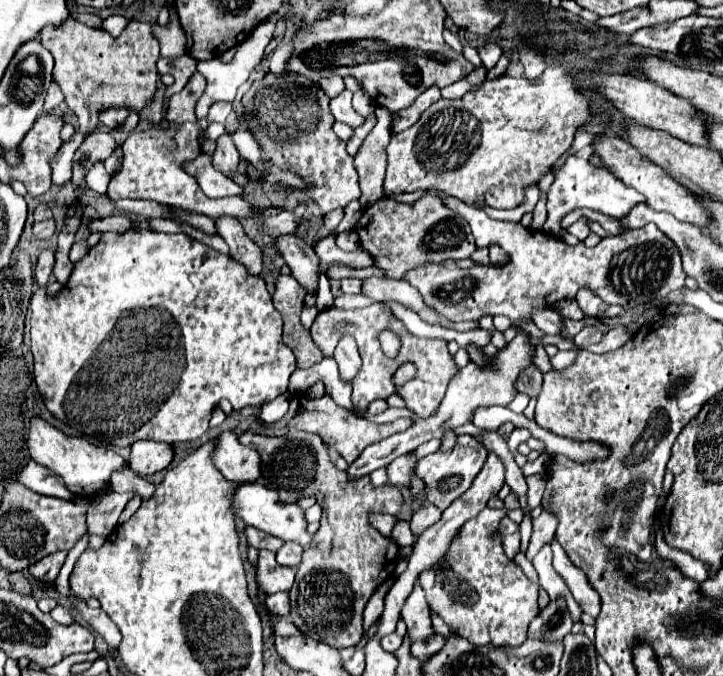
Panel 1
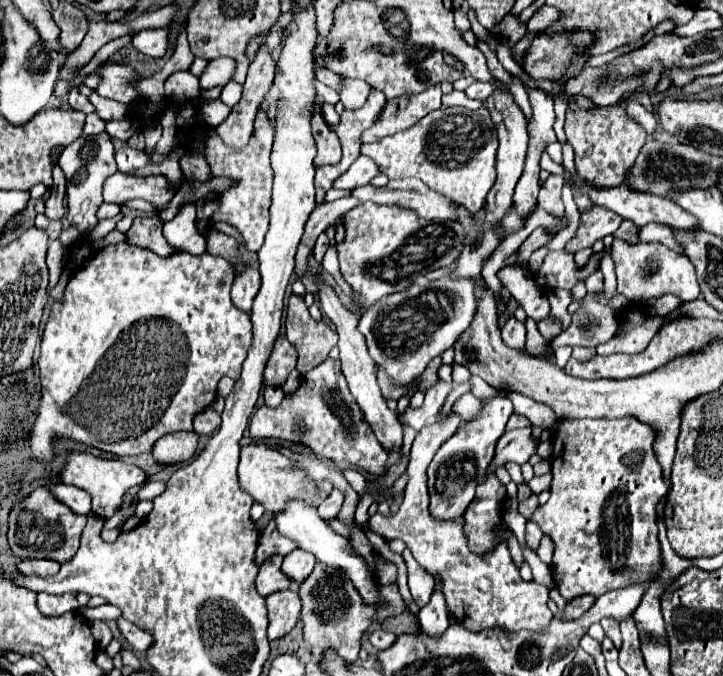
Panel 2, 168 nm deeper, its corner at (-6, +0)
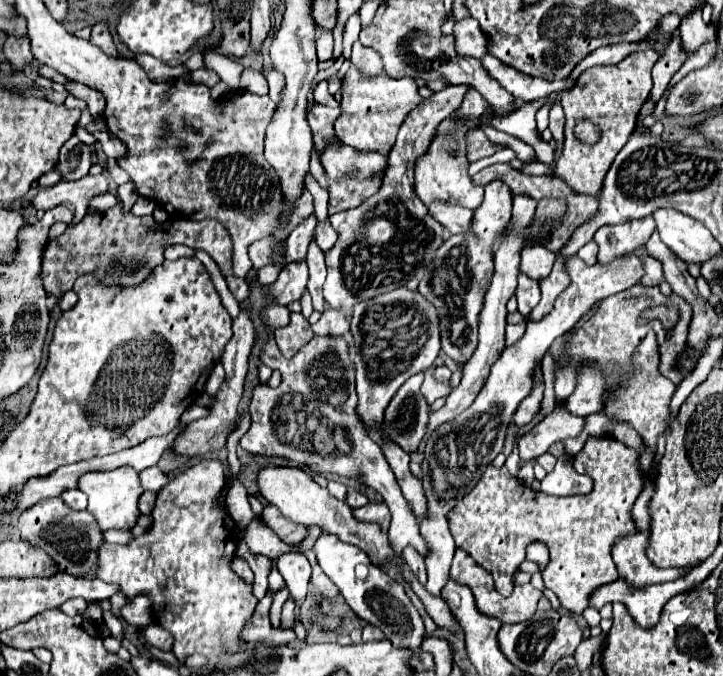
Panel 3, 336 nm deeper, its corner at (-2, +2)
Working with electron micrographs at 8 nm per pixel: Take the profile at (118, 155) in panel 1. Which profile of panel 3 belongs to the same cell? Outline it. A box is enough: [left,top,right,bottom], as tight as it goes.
[95,132,125,158]

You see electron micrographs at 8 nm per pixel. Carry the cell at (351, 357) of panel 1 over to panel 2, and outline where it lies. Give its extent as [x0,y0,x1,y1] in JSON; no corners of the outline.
[315,272,403,452]

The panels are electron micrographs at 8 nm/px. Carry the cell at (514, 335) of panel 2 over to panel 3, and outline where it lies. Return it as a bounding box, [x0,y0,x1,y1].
[419,254,643,596]

